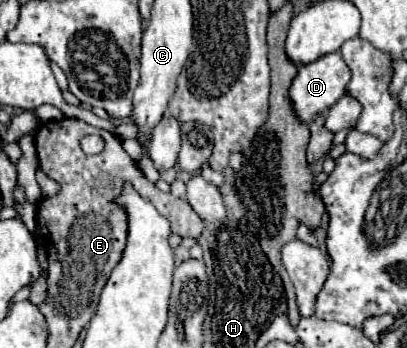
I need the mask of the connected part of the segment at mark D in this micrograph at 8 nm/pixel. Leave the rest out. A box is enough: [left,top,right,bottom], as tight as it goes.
[288,52,350,124]

